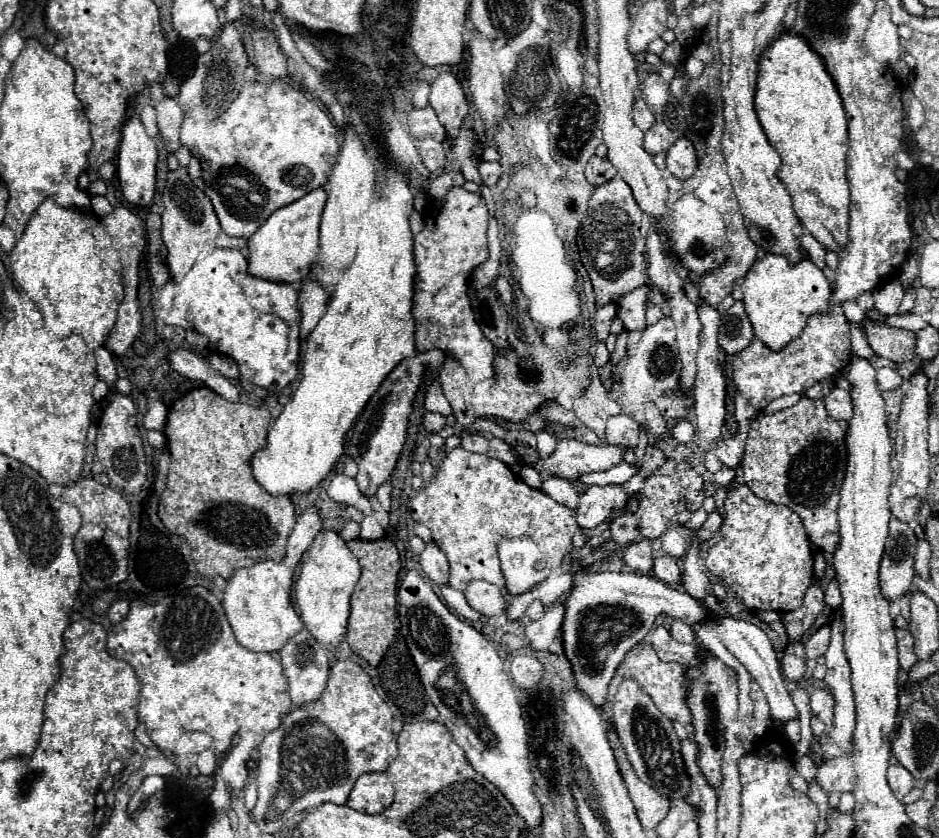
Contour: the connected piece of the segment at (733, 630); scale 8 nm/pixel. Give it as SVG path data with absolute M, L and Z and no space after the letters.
M719 618L719 622L717 622L717 634L723 640L725 648L747 668L747 672L753 676L753 680L761 686L761 690L767 696L767 702L769 702L773 718L777 718L777 720L789 720L789 718L797 716L797 712L793 708L793 702L791 702L789 694L783 688L783 676L781 676L781 670L779 670L777 654L775 654L773 642L769 640L767 632L763 628L751 624L751 622L745 622L745 620Z

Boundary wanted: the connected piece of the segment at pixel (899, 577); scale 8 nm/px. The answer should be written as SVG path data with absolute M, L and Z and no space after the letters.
M893 518L891 534L879 570L879 586L883 598L897 600L909 592L911 582L915 578L915 570L913 570L915 542L917 540L909 524Z

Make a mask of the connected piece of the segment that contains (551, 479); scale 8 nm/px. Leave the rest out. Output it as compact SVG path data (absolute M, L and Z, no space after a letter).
M551 474L543 480L541 490L545 488L545 494L549 494L557 504L563 504L567 508L577 508L577 498L579 498L579 490L577 490L577 482L571 478L557 478L557 474Z

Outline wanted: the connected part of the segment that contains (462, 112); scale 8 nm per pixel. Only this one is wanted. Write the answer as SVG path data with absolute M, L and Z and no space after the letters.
M443 72L431 84L429 108L433 108L433 112L437 114L437 120L441 122L441 126L445 126L445 140L455 142L469 114L469 104L453 74Z

